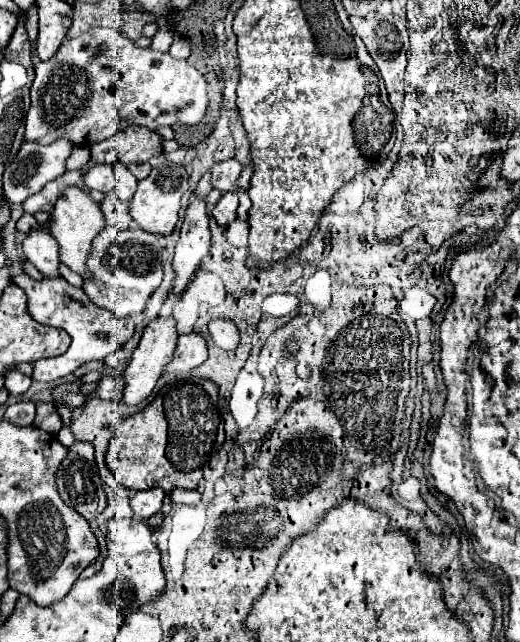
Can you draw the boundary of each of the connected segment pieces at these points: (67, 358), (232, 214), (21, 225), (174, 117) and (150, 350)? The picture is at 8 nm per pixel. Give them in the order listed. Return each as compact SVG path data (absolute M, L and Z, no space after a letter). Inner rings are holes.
M21 274L21 276L15 276L13 282L25 290L27 308L29 308L29 314L33 316L33 320L37 320L39 324L63 328L71 336L71 342L73 342L67 348L67 352L59 356L59 360L47 360L47 368L41 368L41 382L51 382L51 380L69 376L81 364L91 362L91 360L103 362L121 344L125 344L135 332L135 324L131 318L117 318L113 312L107 312L107 310L91 304L91 300L87 300L87 294L81 288L73 288L63 278L59 278L59 280L43 278L41 282L35 282L27 274ZM99 332L101 334L109 332L109 334L105 334L105 338L99 338Z
M227 192L217 206L213 208L213 218L217 220L219 226L229 226L237 218L237 208L239 208L239 198L237 192Z
M23 214L23 216L17 220L17 230L19 230L19 232L25 232L25 234L37 230L39 226L41 226L41 224L39 224L31 214Z
M93 28L73 40L65 40L59 48L59 52L47 60L47 62L39 62L35 64L35 80L33 80L33 86L31 86L31 108L29 108L29 114L27 114L27 130L25 130L25 140L35 140L35 142L51 142L51 140L57 140L57 138L67 138L67 140L73 140L73 144L95 144L95 142L101 142L101 140L107 140L111 138L115 132L119 130L125 130L129 124L139 124L139 126L147 126L151 130L157 130L159 126L165 126L165 124L175 124L175 122L183 122L183 124L197 124L203 114L205 114L205 108L207 108L207 82L203 78L203 74L193 68L187 60L177 60L173 58L171 54L163 54L163 52L155 52L153 48L141 48L137 46L135 40L131 40L125 32L119 32L119 30L113 30L113 28Z
M155 318L147 324L147 328L141 336L141 342L139 342L137 350L133 352L133 358L123 374L123 378L127 382L127 386L123 390L125 404L139 404L153 392L163 368L173 360L173 352L177 348L177 338L179 338L179 332L177 332L177 322L173 318Z

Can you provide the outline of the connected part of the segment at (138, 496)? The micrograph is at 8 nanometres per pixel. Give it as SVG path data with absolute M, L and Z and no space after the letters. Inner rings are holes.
M151 488L147 492L135 492L131 498L131 508L139 520L149 520L155 512L161 510L165 498L163 488Z

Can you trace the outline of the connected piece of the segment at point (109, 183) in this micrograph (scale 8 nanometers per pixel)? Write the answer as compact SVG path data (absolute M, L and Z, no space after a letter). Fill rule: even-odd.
M95 164L87 176L85 176L85 186L89 190L99 190L103 194L113 192L115 188L115 174L113 165Z

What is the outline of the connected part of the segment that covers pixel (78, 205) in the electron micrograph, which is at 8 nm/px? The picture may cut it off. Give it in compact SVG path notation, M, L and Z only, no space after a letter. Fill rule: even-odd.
M65 188L63 194L59 196L53 212L51 212L53 224L51 224L51 236L59 242L59 254L61 254L61 262L65 266L69 266L73 272L77 272L79 276L83 276L85 280L89 280L93 274L87 268L87 260L91 256L91 248L93 248L93 238L103 230L105 226L105 218L103 212L99 208L99 204L95 204L89 196L89 192L79 190L79 188Z

